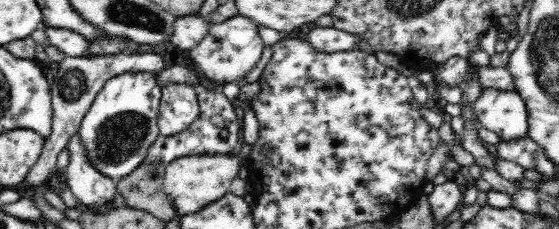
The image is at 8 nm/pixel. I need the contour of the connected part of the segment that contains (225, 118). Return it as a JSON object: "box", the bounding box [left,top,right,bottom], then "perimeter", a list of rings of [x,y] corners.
{"box":[144,85,242,163],"perimeter":[[[200,85],[196,88],[200,115],[190,124],[188,129],[170,137],[159,135],[157,140],[149,147],[144,163],[170,163],[180,157],[190,155],[218,155],[218,153],[236,153],[240,142],[240,129],[242,123],[238,121],[235,107],[222,93],[219,87]]]}

